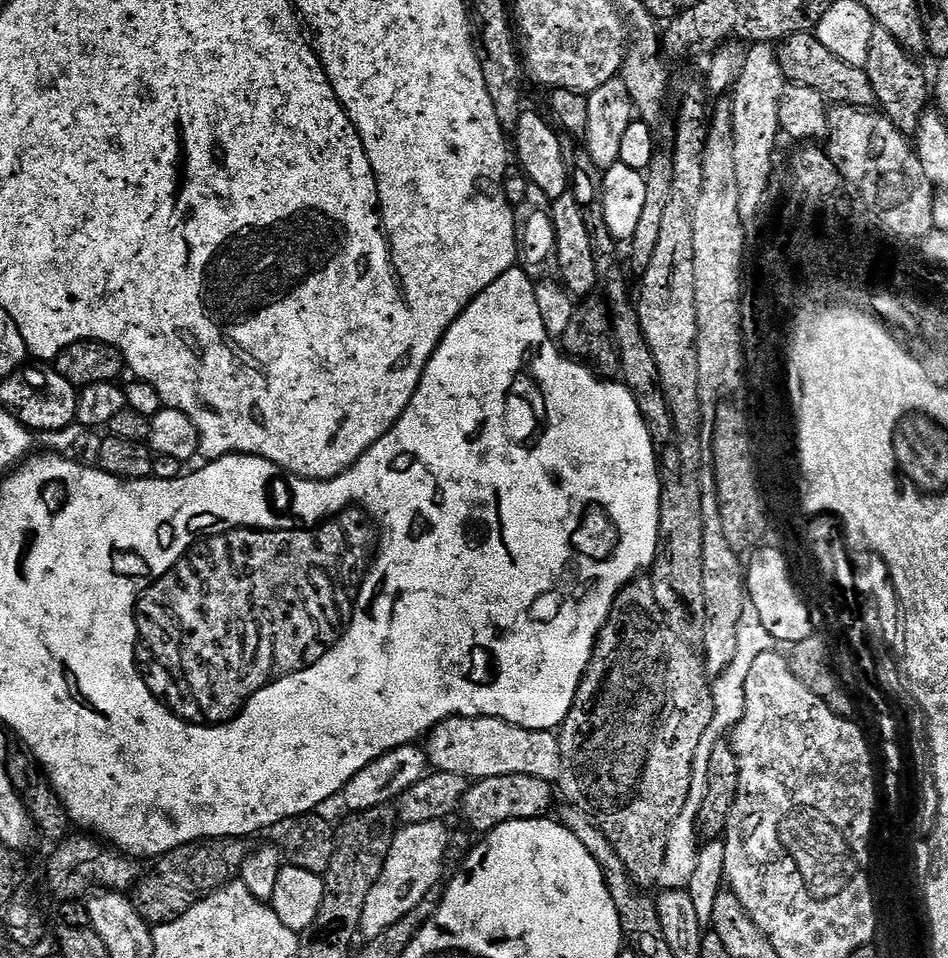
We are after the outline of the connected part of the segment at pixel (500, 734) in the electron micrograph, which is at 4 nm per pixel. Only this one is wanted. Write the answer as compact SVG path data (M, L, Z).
M452 716L442 721L427 737L426 751L433 769L462 774L472 782L502 774L530 774L549 782L560 779L560 742L555 731L519 728L493 716Z

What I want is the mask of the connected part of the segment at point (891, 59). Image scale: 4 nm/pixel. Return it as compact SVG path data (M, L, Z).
M891 39L882 40L875 45L867 62L867 74L883 115L905 136L912 138L919 133L920 121L925 119L924 107L930 104L930 80L924 77L923 70L914 61L907 60L912 58L906 55L905 49Z

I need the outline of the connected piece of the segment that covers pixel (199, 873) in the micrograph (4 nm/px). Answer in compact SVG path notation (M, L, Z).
M225 838L194 844L183 844L159 857L152 873L141 875L134 889L134 903L149 925L166 924L176 920L190 906L202 902L217 888L224 887L239 873L242 862L250 851L244 838Z

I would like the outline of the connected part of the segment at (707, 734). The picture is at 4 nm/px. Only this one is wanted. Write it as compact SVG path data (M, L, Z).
M751 606L745 607L742 622L738 622L738 650L734 654L734 662L730 662L730 666L726 666L726 670L722 675L715 677L714 683L711 685L712 721L702 734L702 742L696 751L698 770L701 775L706 776L710 770L710 754L714 750L714 746L721 743L723 736L720 735L724 731L725 735L729 730L735 728L746 710L748 701L746 689L749 687L746 682L746 674L750 674L750 666L754 662L754 658L758 658L758 654L763 652L773 651L777 644L778 641L770 634L770 630L766 630L766 626L762 626L762 622L758 618L758 610Z

